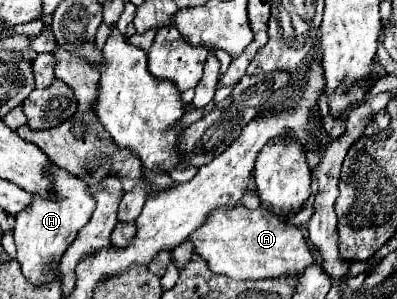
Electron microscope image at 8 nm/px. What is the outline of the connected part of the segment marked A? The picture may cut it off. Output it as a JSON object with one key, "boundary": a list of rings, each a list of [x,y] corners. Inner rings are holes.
{"boundary":[[[216,208],[216,212],[208,214],[208,220],[186,240],[192,242],[194,254],[202,256],[212,272],[234,280],[294,276],[302,274],[304,268],[314,262],[302,230],[294,224],[284,224],[282,218],[268,214],[264,208]]]}

